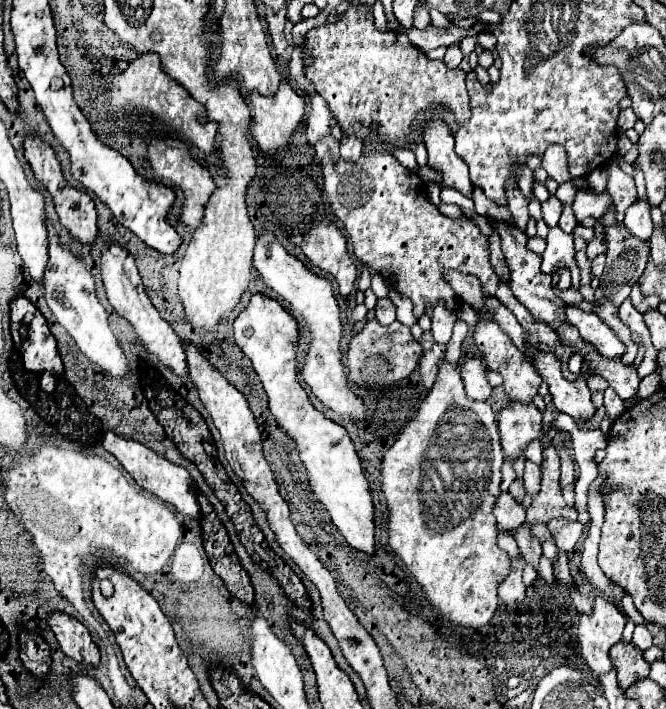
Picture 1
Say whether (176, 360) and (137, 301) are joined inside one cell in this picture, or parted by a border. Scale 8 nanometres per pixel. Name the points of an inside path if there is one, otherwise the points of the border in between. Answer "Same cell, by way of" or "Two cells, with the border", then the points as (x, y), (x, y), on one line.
Same cell, by way of (156, 333)

